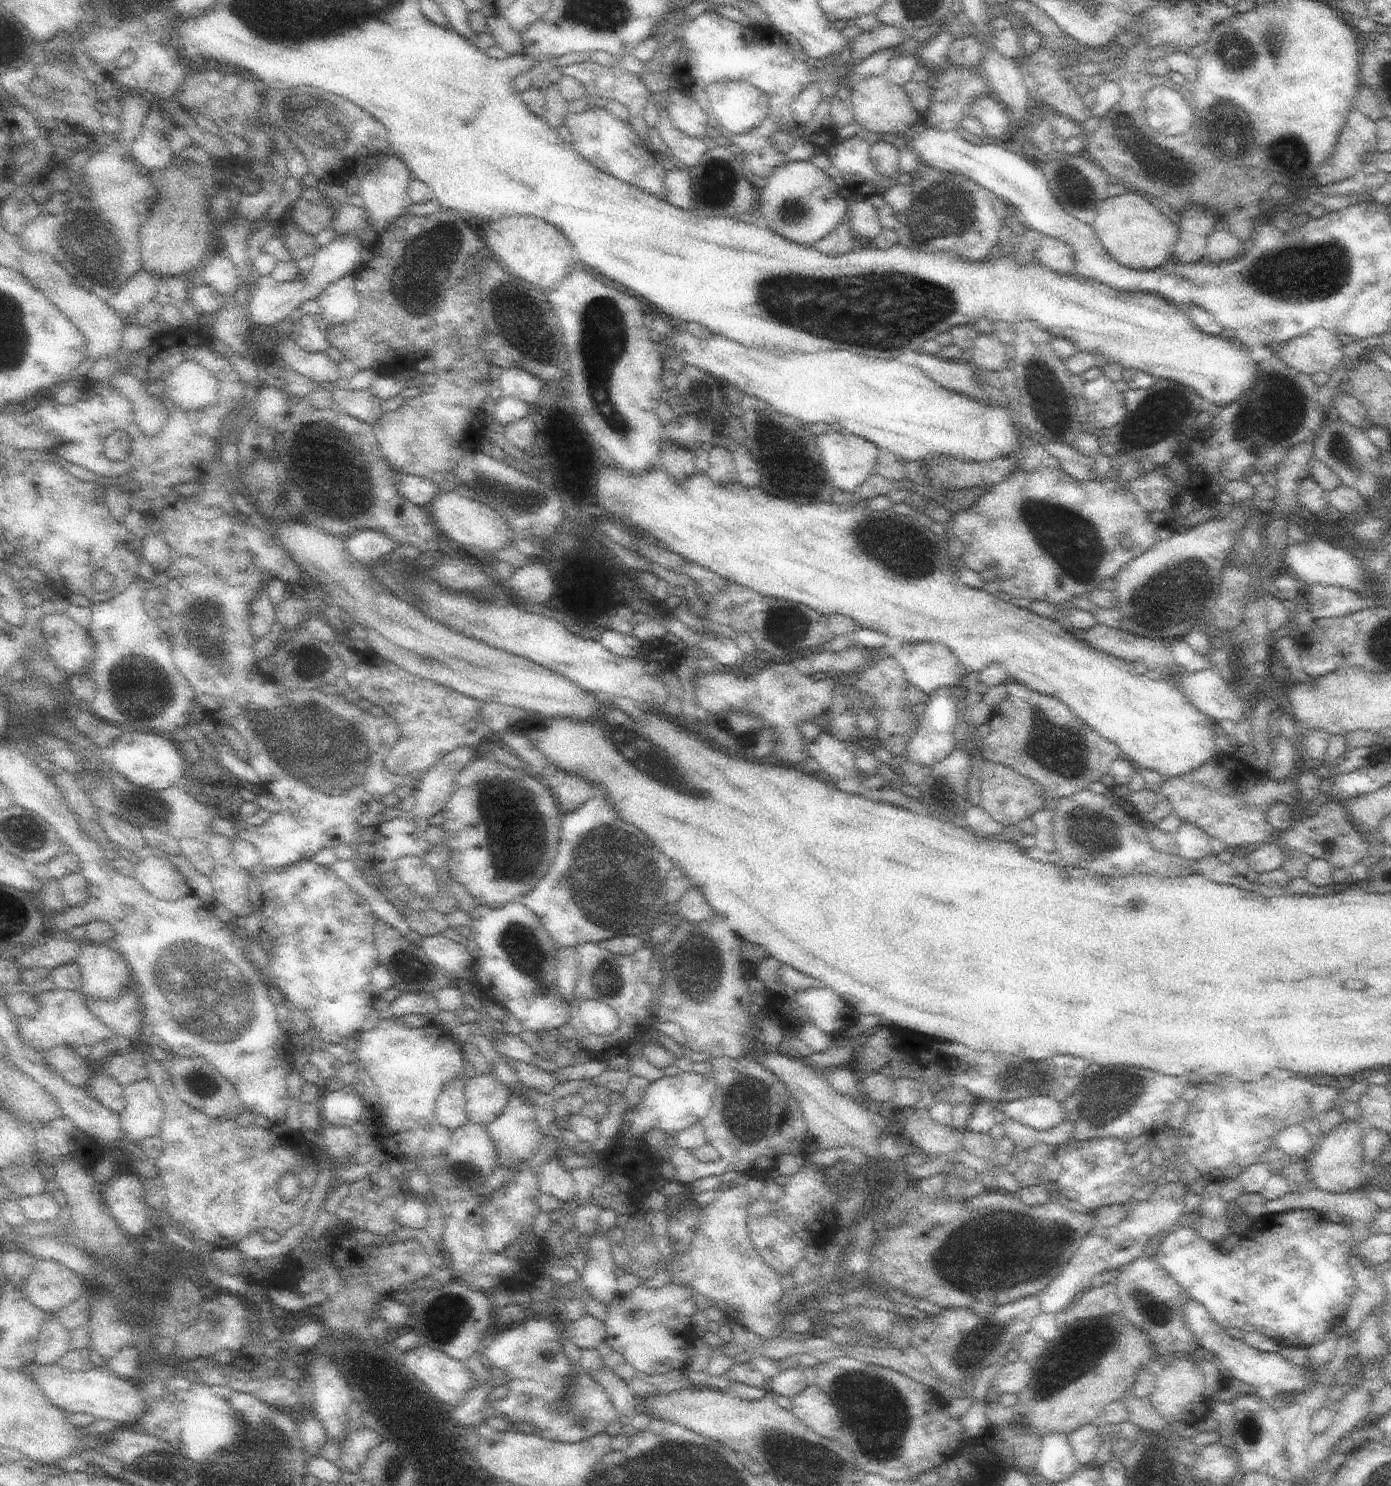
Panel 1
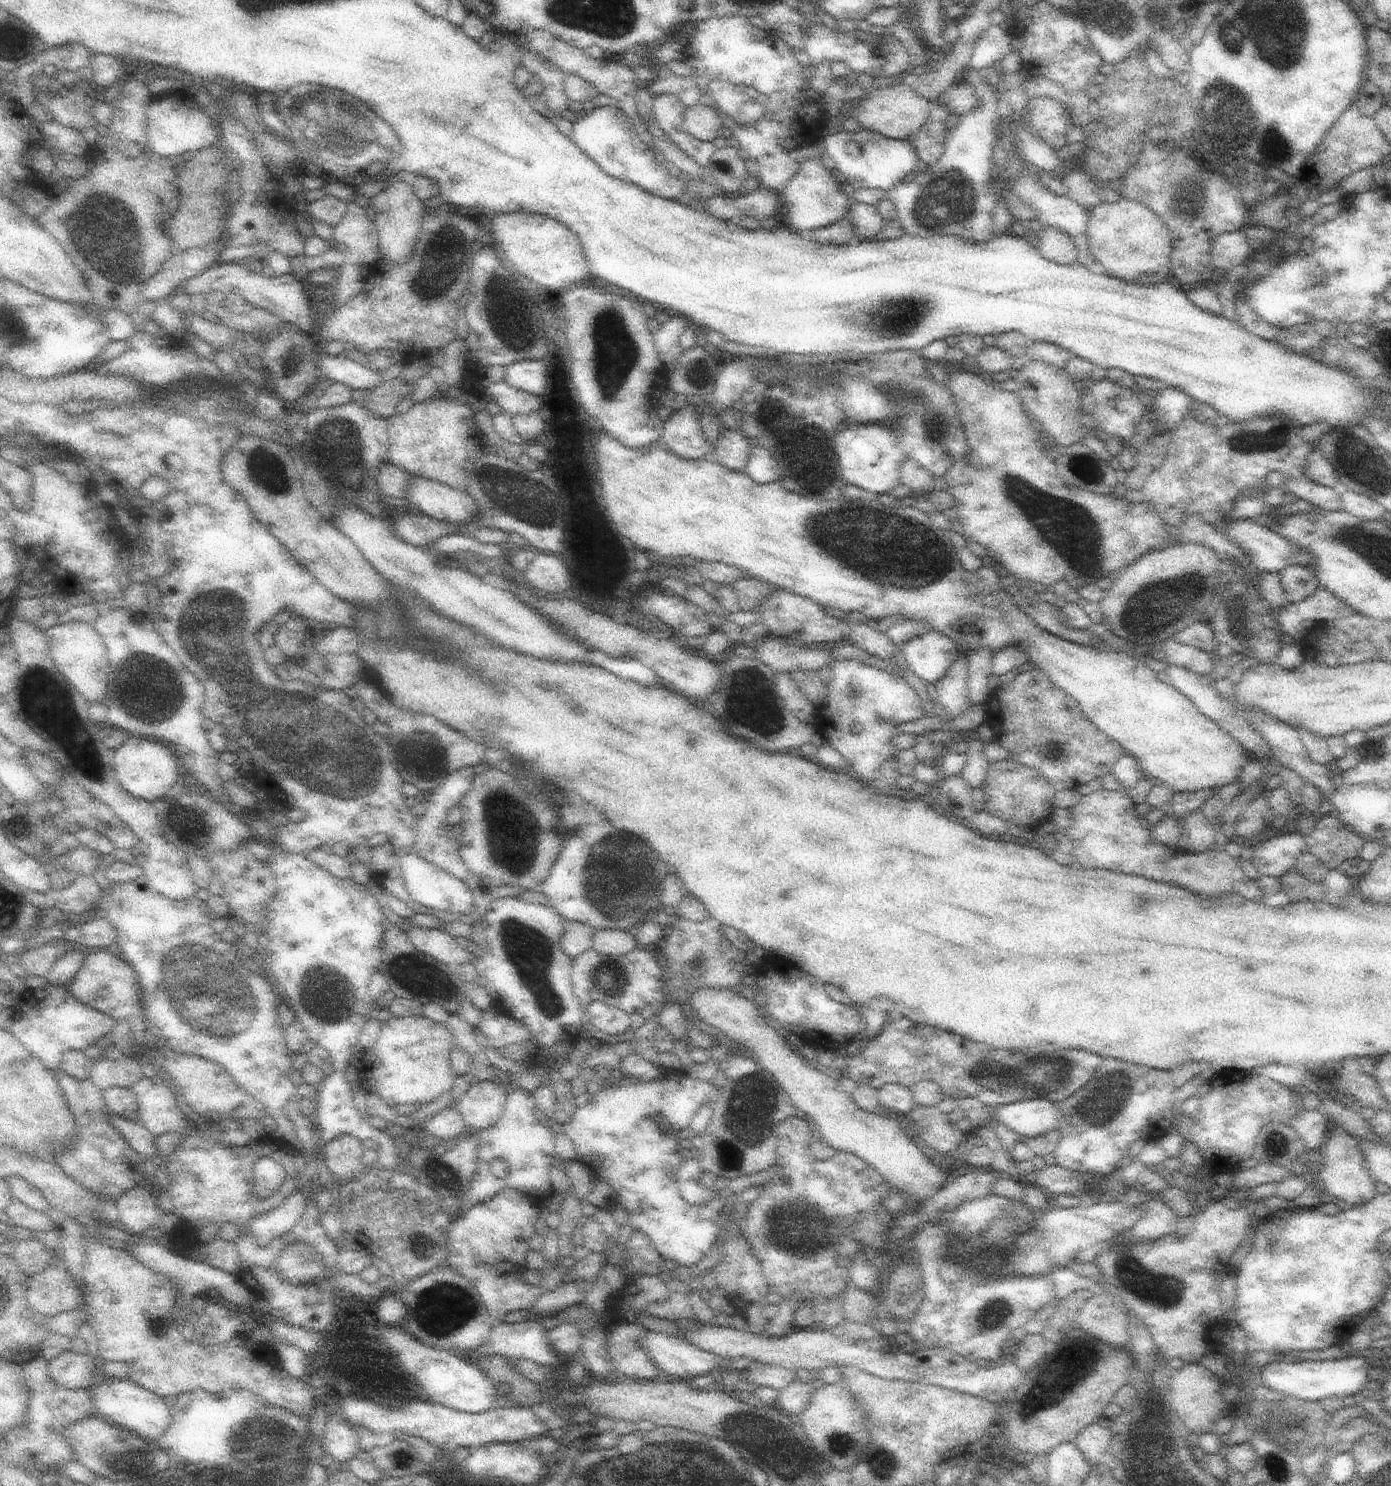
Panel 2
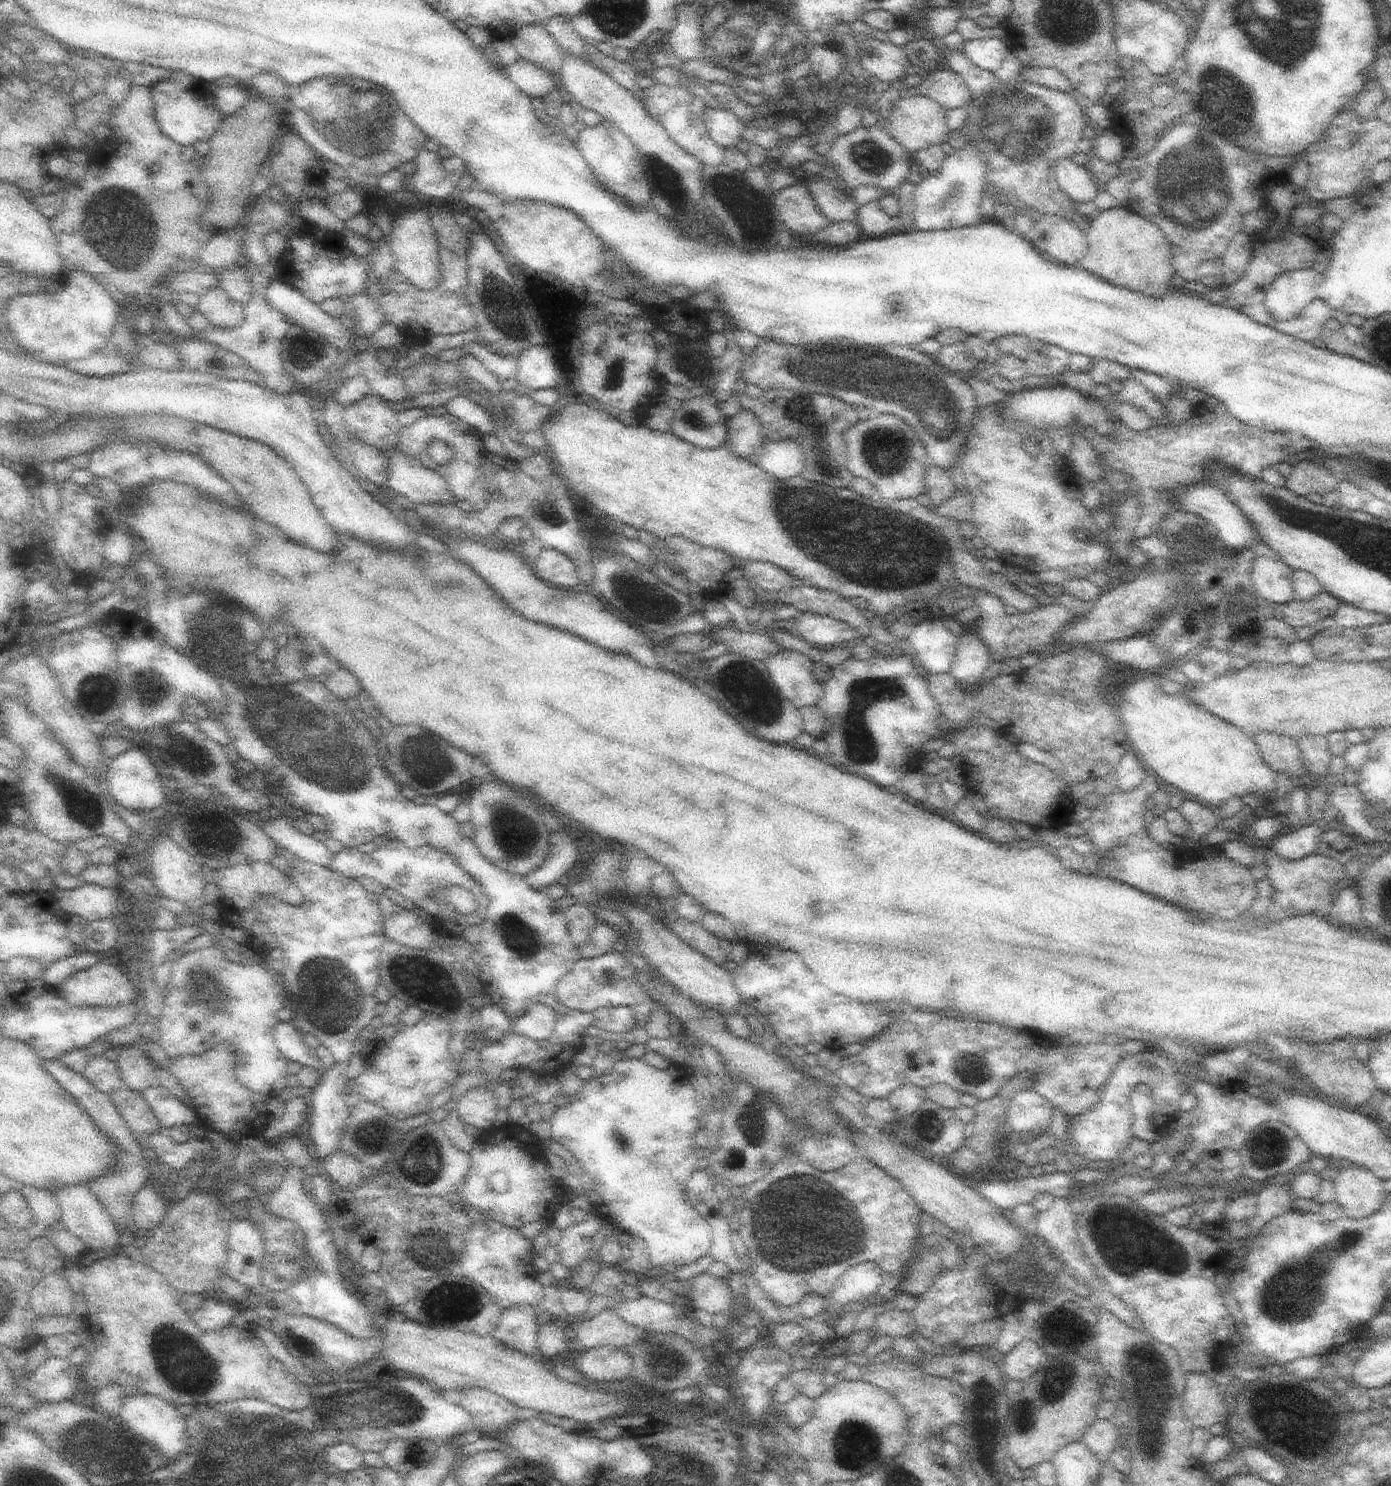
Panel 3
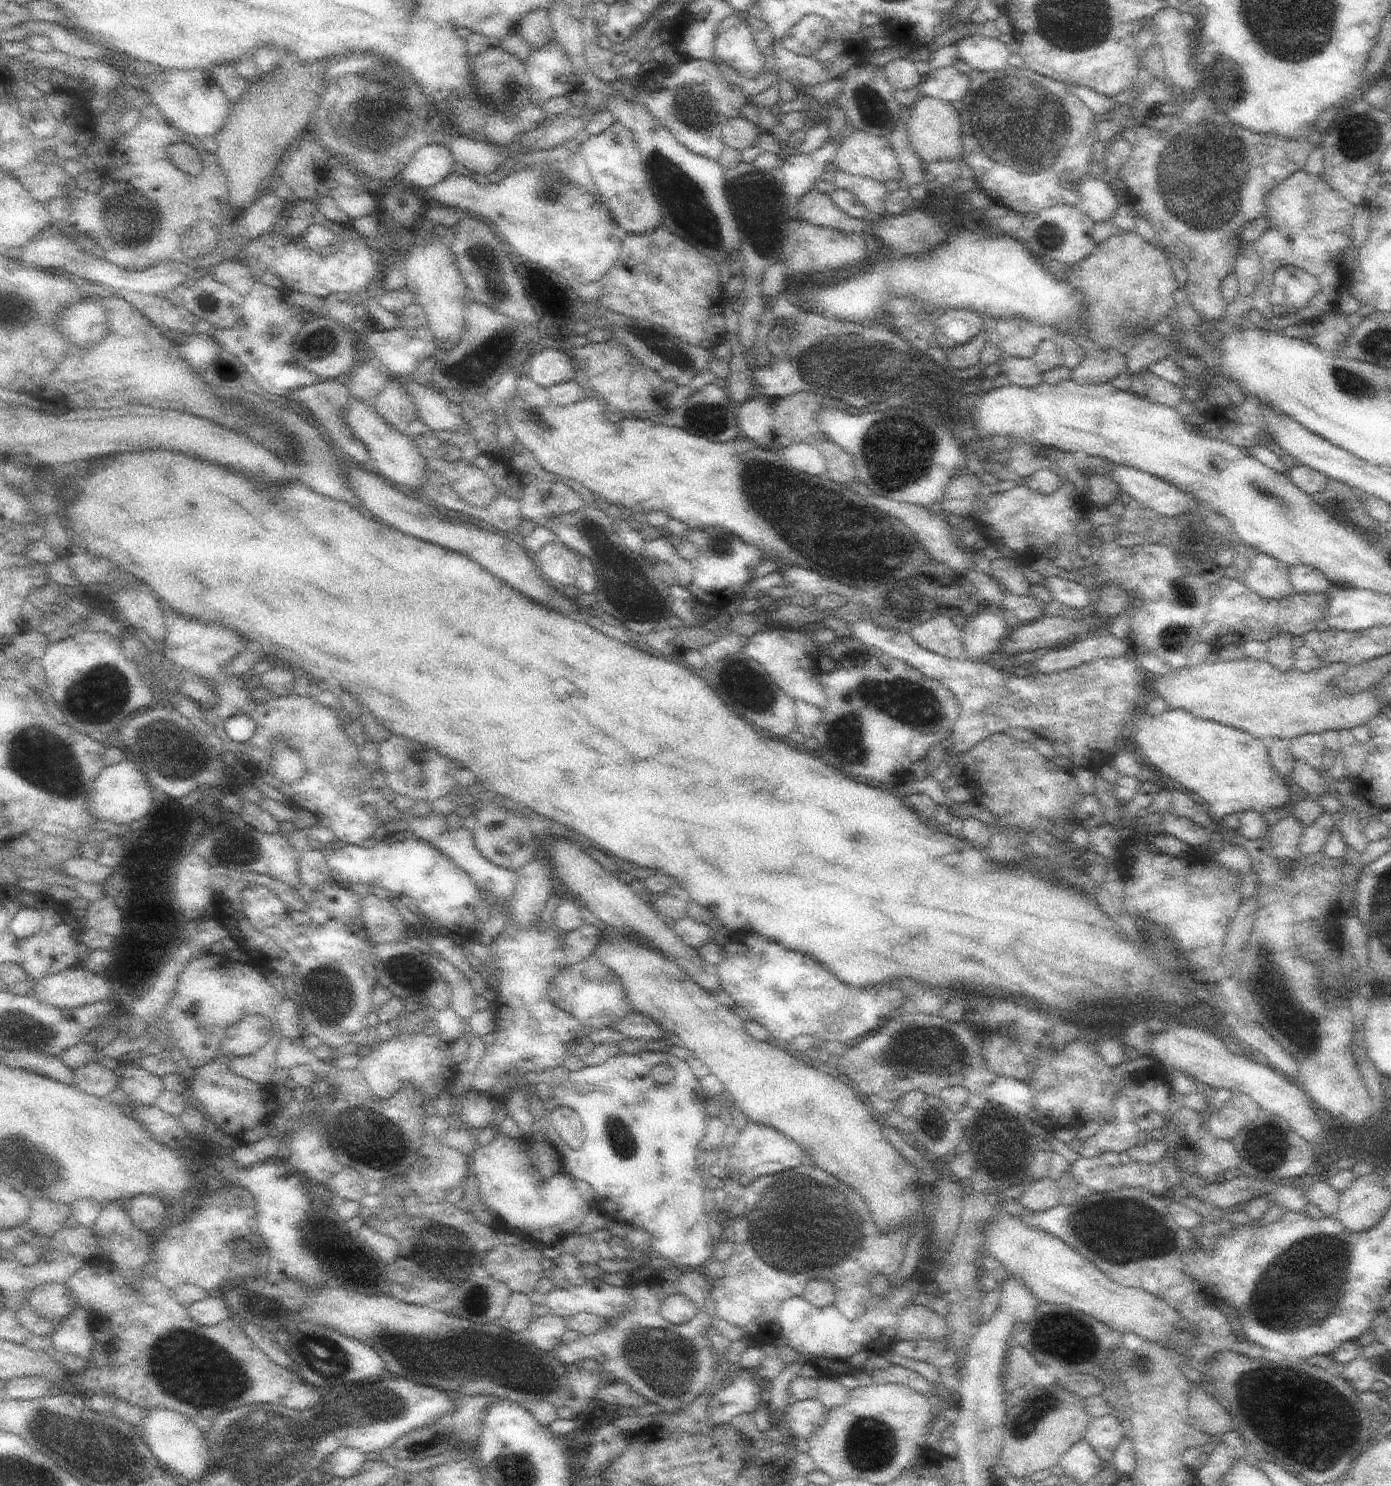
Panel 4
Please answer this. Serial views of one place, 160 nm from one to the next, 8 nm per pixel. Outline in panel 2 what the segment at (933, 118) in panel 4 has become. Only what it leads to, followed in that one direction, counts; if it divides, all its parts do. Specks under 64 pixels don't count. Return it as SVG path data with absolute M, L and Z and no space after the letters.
M905 83L882 85L856 102L859 109L854 118L860 122L860 127L891 139L913 139L930 118L931 102Z

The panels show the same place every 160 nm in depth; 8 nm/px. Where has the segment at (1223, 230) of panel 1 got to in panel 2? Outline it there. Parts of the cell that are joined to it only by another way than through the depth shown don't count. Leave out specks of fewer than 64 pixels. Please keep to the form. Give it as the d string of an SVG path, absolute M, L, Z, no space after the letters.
M1242 227L1240 230L1221 234L1214 241L1211 257L1221 275L1226 274L1229 277L1229 272L1234 266L1246 264L1246 260L1252 255L1245 229L1246 227Z

